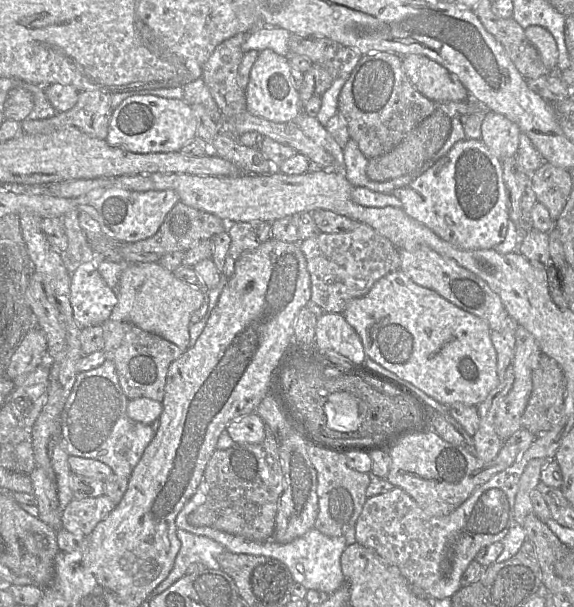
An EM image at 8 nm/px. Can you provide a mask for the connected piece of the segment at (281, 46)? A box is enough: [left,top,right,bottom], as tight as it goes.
[242,26,290,57]

